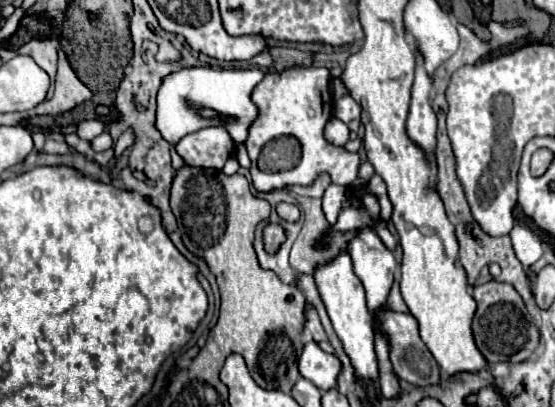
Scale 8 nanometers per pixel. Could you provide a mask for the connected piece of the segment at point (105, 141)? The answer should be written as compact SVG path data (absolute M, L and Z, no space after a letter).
M103 132L103 134L99 134L95 140L91 140L91 148L93 148L95 152L109 150L111 146L113 146L113 140L111 140L111 136L109 136L107 132Z

